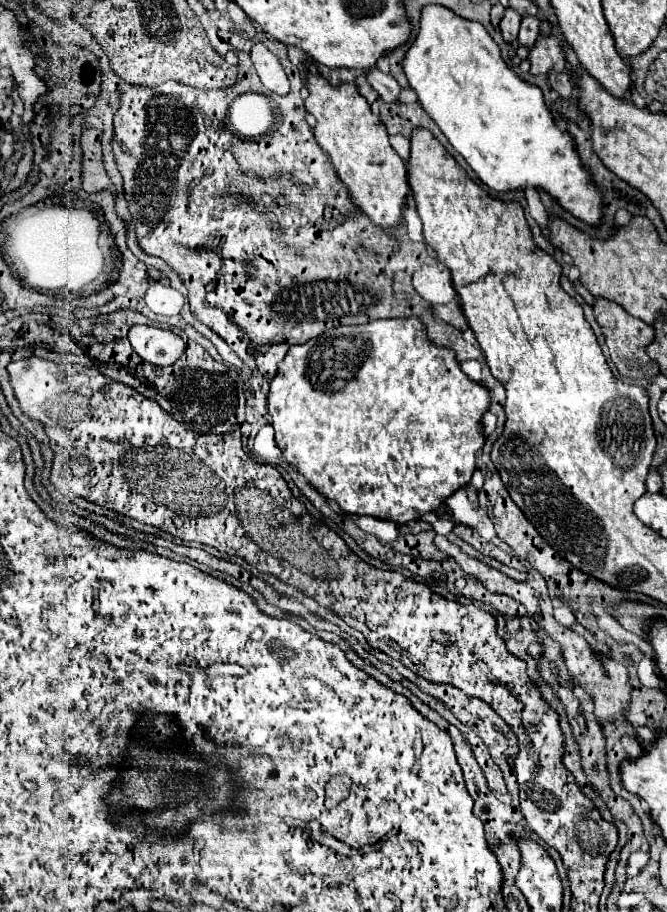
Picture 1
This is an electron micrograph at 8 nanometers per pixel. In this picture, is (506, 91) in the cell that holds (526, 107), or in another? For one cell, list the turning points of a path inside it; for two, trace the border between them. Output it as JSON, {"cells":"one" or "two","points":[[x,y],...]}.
{"cells":"one","points":[[512,106]]}

